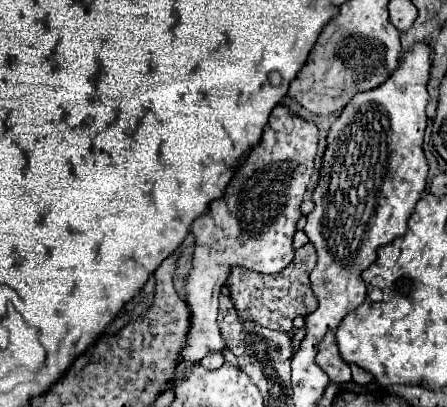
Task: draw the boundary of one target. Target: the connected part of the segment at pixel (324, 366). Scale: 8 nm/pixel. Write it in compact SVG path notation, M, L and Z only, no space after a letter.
M327 332L317 348L319 348L319 352L315 356L317 366L329 376L329 380L337 382L337 384L351 382L351 368L339 356L339 350L335 344L335 334Z

